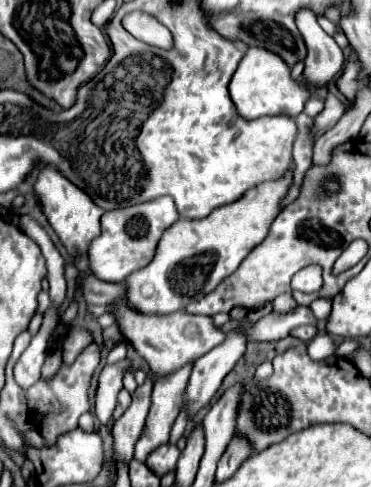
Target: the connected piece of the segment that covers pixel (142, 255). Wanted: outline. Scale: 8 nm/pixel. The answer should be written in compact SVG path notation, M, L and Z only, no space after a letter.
M170 196L104 212L100 222L102 232L98 238L90 242L90 248L88 248L92 274L106 282L124 282L124 276L136 272L136 268L144 268L144 264L152 260L160 236L164 234L166 228L170 228L176 222L176 218L178 218L178 212Z

